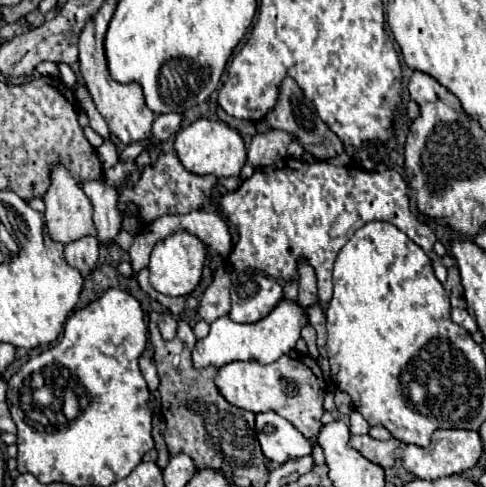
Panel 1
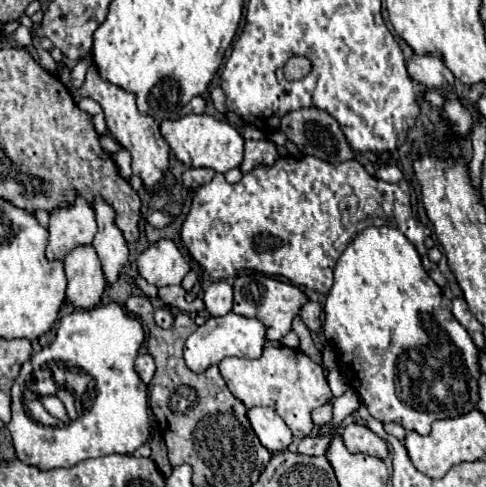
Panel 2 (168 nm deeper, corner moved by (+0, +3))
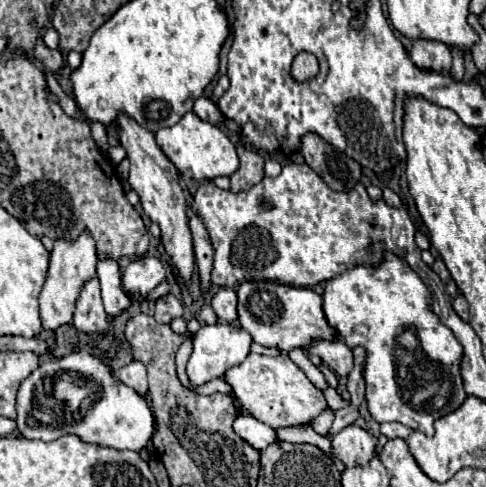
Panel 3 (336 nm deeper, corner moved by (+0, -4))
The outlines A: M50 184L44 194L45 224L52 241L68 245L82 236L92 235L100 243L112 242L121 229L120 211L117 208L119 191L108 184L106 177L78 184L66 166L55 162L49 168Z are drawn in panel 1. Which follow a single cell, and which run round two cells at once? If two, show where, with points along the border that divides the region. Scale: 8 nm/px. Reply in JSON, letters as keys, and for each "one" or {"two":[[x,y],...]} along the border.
{"A":{"two":[[81,184],[81,189],[91,202],[92,220],[97,236]]}}

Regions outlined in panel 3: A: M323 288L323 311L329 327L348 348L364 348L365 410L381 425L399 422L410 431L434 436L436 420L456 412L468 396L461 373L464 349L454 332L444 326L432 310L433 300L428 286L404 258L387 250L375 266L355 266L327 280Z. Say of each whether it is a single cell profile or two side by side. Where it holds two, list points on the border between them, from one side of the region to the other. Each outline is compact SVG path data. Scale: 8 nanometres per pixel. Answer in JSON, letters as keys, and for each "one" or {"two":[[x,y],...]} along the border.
{"A":"one"}

